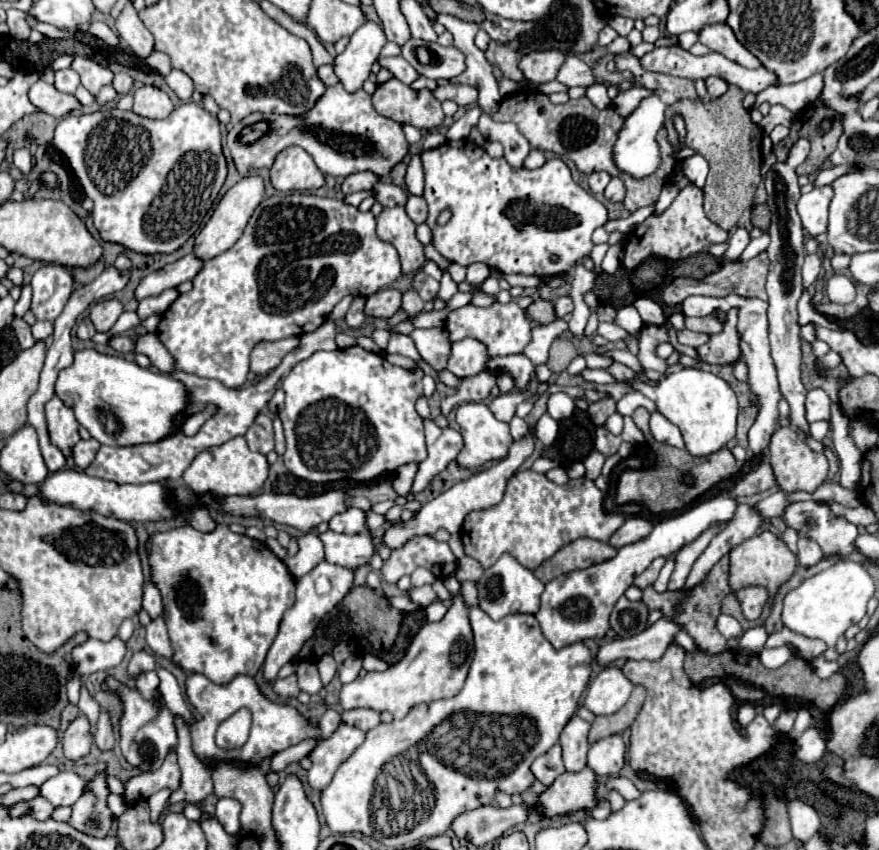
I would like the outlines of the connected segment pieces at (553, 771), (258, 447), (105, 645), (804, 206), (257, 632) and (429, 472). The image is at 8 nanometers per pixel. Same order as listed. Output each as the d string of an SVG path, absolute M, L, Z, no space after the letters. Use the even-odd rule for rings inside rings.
M555 744L547 754L539 756L539 758L533 762L531 770L533 770L535 778L537 778L541 784L545 784L545 786L553 784L555 778L557 778L561 772L565 772L565 766L563 766L563 760L561 760L561 744Z
M259 414L253 422L253 426L245 434L247 444L253 452L269 454L273 450L273 424L271 418L265 414Z
M89 638L85 644L73 650L73 664L75 672L81 676L89 676L99 670L115 668L125 656L125 644L119 638L111 642L101 642Z
M823 186L823 188L813 188L809 194L803 194L797 202L797 210L803 222L803 228L811 234L823 234L825 232L825 224L827 224L827 210L829 210L829 202L833 198L833 188L831 186Z
M225 524L213 532L197 532L193 528L173 528L155 532L145 544L153 584L161 592L165 606L163 618L169 628L169 640L175 648L173 662L187 672L205 674L215 684L227 684L237 674L255 676L273 644L279 622L293 606L295 580L287 566L269 552L265 542L251 540L245 534L231 532Z
M425 420L425 438L427 438L427 458L419 464L413 488L407 496L407 500L413 500L413 496L433 480L435 474L443 472L449 462L457 458L457 454L463 448L463 438L453 428L439 428L431 420Z

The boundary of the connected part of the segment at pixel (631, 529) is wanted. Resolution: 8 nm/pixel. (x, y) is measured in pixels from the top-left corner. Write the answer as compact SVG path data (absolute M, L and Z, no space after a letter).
M631 516L625 520L625 524L611 536L609 544L615 546L615 548L623 548L627 544L633 544L637 540L643 540L649 532L653 530L651 522L645 520L645 518L639 518L639 516Z

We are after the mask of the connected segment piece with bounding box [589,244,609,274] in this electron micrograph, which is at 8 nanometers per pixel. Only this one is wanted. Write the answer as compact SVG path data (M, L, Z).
M599 244L599 246L593 246L593 250L589 254L593 258L593 262L595 262L595 274L601 272L601 260L603 260L607 248L609 248L609 244Z

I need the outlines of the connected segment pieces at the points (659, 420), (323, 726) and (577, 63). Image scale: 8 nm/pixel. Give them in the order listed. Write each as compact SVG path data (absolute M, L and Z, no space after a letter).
M659 412L651 414L651 434L657 442L665 442L665 444L671 444L671 446L677 446L677 448L685 448L685 442L683 442L679 428L675 424L671 424Z
M327 710L323 716L321 716L321 720L319 720L319 732L321 732L321 738L327 738L327 736L331 736L335 730L337 730L337 726L341 724L341 714L337 712L337 710Z
M569 54L557 74L557 80L565 86L591 86L595 82L595 76L579 56Z

